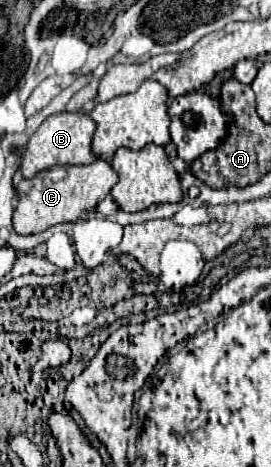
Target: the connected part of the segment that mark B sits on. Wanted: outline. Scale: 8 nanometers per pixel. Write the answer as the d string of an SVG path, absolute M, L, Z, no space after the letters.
M56 113L44 119L44 123L38 127L38 131L30 137L24 157L22 157L22 177L30 179L40 171L46 171L54 165L88 165L94 163L98 157L92 151L92 137L96 131L96 123L86 113Z

